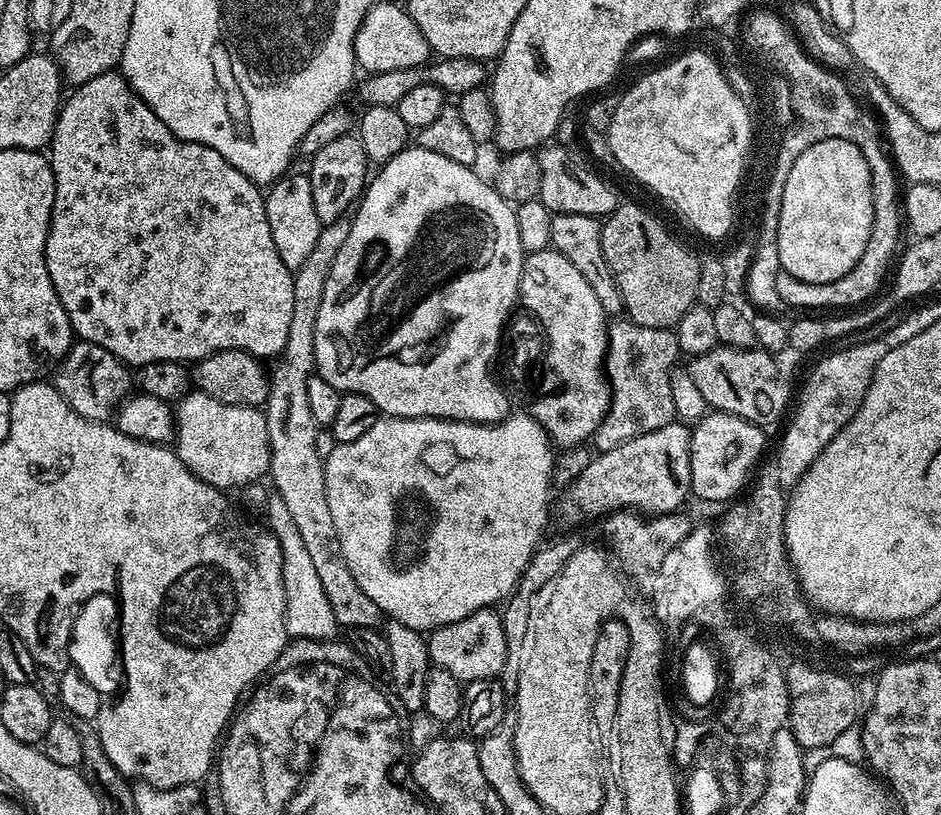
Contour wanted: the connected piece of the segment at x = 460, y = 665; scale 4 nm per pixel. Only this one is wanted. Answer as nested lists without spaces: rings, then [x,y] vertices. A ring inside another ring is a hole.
[[[495,607],[479,608],[474,614],[444,628],[431,629],[427,637],[428,659],[433,665],[445,668],[461,682],[490,680],[499,677],[506,662],[507,646],[504,622]]]

